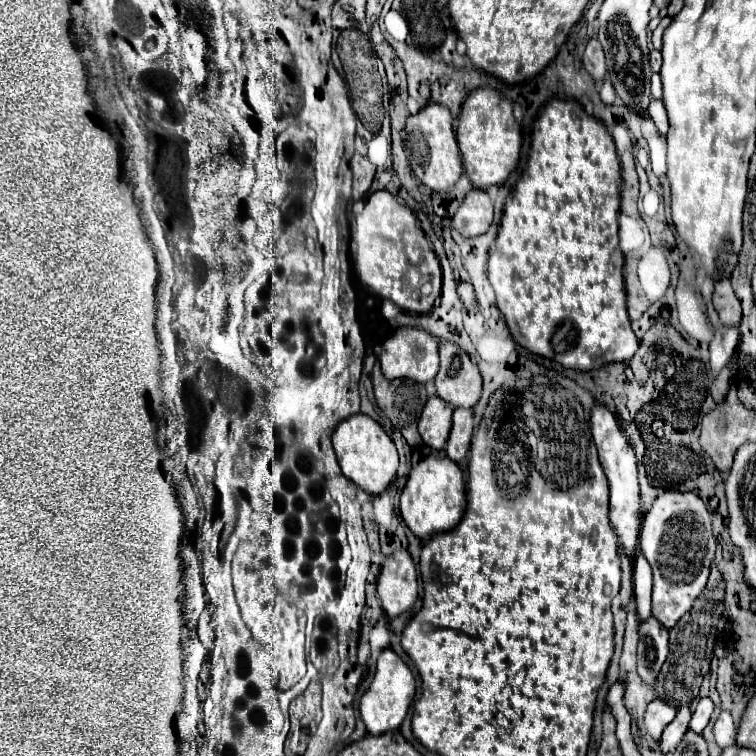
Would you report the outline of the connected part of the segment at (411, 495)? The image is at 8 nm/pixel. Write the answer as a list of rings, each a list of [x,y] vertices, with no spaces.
[[[419,446],[413,450],[409,480],[401,494],[401,518],[409,526],[409,530],[427,540],[433,534],[451,530],[463,518],[467,498],[465,498],[465,478],[461,468],[449,460],[449,456],[441,450],[433,450],[429,446]]]

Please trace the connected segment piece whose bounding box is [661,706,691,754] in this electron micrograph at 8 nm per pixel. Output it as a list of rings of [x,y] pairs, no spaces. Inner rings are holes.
[[[681,706],[675,720],[669,722],[667,728],[663,730],[663,736],[661,736],[661,752],[663,754],[671,752],[671,748],[675,748],[675,744],[679,744],[679,740],[683,738],[683,734],[689,728],[689,720],[691,720],[689,706]]]

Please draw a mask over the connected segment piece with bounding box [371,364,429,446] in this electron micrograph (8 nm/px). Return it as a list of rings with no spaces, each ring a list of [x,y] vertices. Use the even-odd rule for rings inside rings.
[[[375,364],[371,378],[377,406],[387,414],[393,426],[401,430],[409,446],[419,446],[421,436],[417,432],[417,420],[423,412],[423,404],[429,398],[427,388],[419,386],[419,382],[413,382],[409,378],[387,380],[379,364]]]

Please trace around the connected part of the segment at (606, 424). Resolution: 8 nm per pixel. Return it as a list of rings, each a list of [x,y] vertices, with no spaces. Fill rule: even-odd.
[[[595,406],[591,412],[591,434],[599,452],[599,462],[609,480],[609,520],[619,538],[619,548],[627,558],[637,556],[639,548],[639,526],[641,526],[641,502],[637,482],[637,458],[635,452],[621,432],[617,416],[605,406]]]

